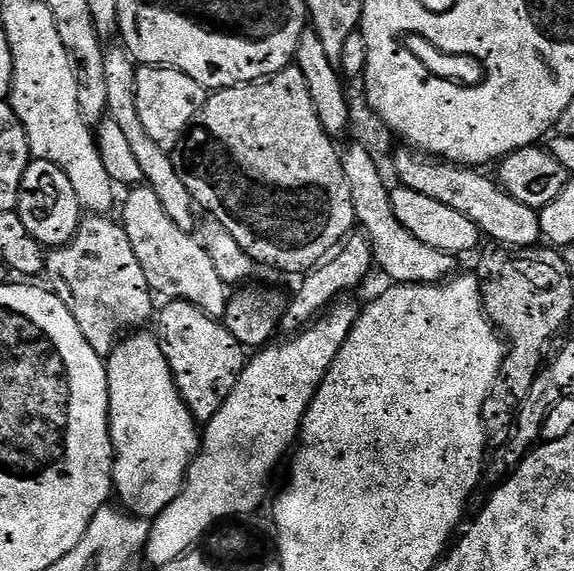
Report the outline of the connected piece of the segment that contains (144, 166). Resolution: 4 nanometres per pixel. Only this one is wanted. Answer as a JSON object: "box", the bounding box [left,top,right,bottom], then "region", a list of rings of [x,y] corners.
{"box":[104,45,198,231],"region":[[[123,45],[109,46],[104,53],[104,68],[106,69],[106,105],[108,106],[107,118],[118,121],[122,133],[128,138],[130,149],[138,161],[144,174],[144,183],[158,193],[158,201],[162,201],[162,209],[166,209],[166,217],[178,225],[178,229],[192,231],[197,226],[196,219],[198,208],[193,203],[186,185],[178,177],[178,169],[174,169],[174,161],[169,152],[163,151],[151,139],[150,133],[142,126],[142,117],[138,117],[138,77],[136,76],[138,64]]]}

